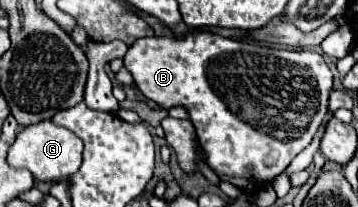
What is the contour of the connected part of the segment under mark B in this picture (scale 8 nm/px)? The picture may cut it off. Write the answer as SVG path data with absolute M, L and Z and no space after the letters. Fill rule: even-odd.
M183 35L183 36L153 36L137 39L129 51L123 57L125 67L131 71L137 87L141 89L141 93L153 101L157 101L159 105L183 105L185 109L189 109L189 119L195 125L197 137L201 141L201 149L207 153L207 163L215 173L235 173L235 177L239 179L257 179L257 181L271 181L273 177L277 177L279 173L283 173L289 163L295 159L295 155L299 155L313 139L313 135L317 133L319 125L323 123L325 115L327 115L327 99L329 99L329 91L333 87L333 77L331 71L327 67L327 63L323 61L321 53L317 51L285 51L285 49L269 49L269 47L261 47L261 45L253 45L253 43L243 43L243 41L235 41L235 39L225 39L219 35ZM245 121L259 121L259 131L253 129L251 125L247 125Z

